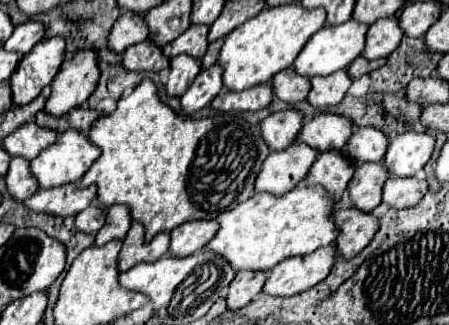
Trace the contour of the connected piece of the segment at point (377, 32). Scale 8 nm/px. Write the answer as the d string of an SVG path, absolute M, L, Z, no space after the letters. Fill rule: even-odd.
M396 17L380 19L368 27L366 47L362 51L362 57L366 57L366 61L388 57L400 45L400 39L402 31L398 27L398 19Z

